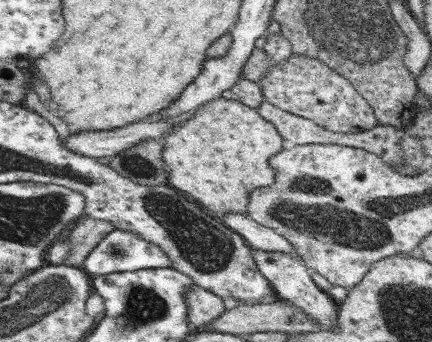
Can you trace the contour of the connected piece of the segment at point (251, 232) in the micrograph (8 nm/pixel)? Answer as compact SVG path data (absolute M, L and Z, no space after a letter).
M224 213L220 217L221 221L224 221L224 224L228 225L229 229L240 234L240 237L243 237L244 241L247 241L248 245L253 248L261 249L265 252L282 252L293 258L296 257L294 246L291 245L287 238L277 234L272 229L258 225L247 215Z

